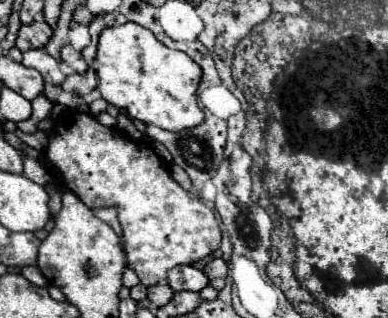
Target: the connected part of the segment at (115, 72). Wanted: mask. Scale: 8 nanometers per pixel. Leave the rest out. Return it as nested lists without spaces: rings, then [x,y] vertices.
[[[126,22],[122,26],[104,28],[98,38],[94,68],[102,98],[118,110],[126,110],[132,120],[154,124],[170,132],[198,126],[204,120],[204,112],[196,102],[196,88],[202,78],[200,66],[188,54],[166,48],[140,24]]]

